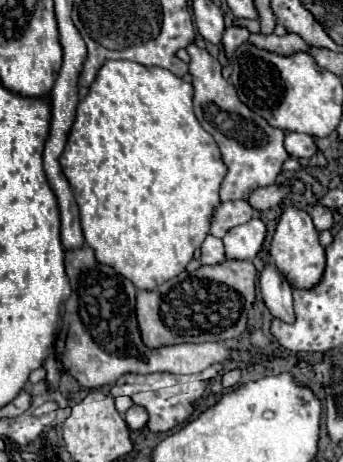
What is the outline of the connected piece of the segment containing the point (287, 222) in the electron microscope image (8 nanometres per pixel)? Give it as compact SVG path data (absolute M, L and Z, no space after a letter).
M286 206L282 210L276 232L272 236L270 254L272 254L272 260L274 260L276 268L286 276L286 280L292 286L312 288L320 282L324 266L326 266L326 258L324 258L324 248L318 242L318 230L314 228L308 212L304 212L300 208L294 208L294 206Z

